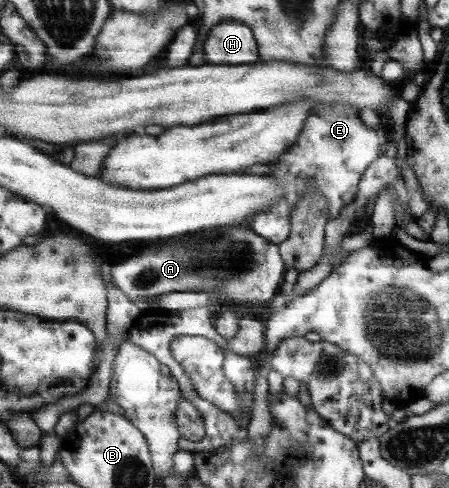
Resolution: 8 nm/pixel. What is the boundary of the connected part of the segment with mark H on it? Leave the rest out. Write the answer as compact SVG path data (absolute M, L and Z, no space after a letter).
M240 21L217 24L202 51L209 65L251 65L261 60L255 32Z

